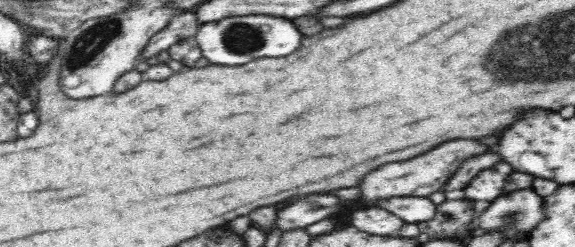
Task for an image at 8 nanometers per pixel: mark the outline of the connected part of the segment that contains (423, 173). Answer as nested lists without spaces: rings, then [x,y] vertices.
[[[456,139],[456,141],[448,141],[444,145],[438,145],[436,149],[412,159],[412,161],[404,161],[404,163],[390,163],[380,167],[378,171],[370,173],[366,177],[366,181],[360,185],[364,189],[364,197],[362,203],[366,201],[376,201],[382,197],[429,197],[431,193],[441,191],[442,185],[452,177],[452,173],[460,167],[460,163],[464,163],[466,159],[484,155],[484,153],[498,153],[498,145],[488,147],[480,141],[468,141],[468,139]]]

